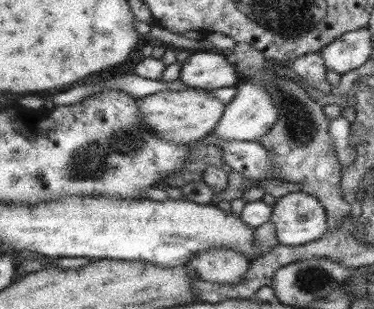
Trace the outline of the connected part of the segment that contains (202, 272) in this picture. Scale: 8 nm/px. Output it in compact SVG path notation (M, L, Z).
M219 248L192 256L189 266L206 282L234 285L240 284L245 279L250 263L241 252Z

